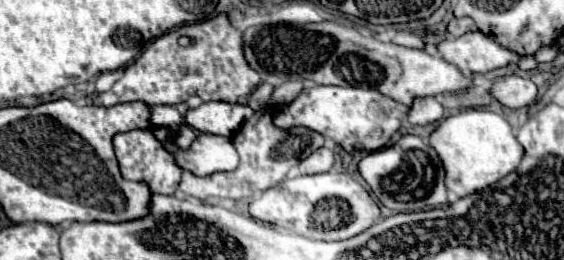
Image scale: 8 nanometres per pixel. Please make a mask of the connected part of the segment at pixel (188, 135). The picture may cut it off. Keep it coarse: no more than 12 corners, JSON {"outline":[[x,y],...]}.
{"outline":[[182,125],[176,147],[190,149],[194,141],[194,129]]}

